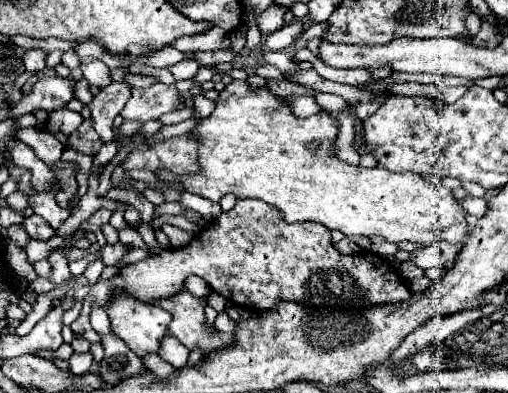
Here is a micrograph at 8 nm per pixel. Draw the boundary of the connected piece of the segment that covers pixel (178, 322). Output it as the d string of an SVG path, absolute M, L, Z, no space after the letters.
M184 288L156 304L172 314L172 322L168 324L170 336L176 336L188 350L204 348L204 354L210 354L212 350L224 348L224 344L220 342L218 332L204 330L204 302L204 298L194 298Z

